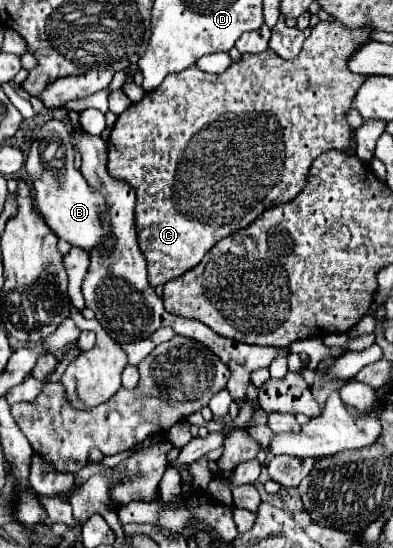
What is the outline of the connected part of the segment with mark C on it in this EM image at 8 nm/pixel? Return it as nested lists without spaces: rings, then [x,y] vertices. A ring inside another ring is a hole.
[[[336,19],[334,21],[320,21],[316,27],[312,27],[312,31],[310,31],[308,39],[304,41],[304,47],[296,59],[290,59],[290,61],[280,59],[272,49],[268,49],[268,51],[258,53],[258,55],[244,53],[240,61],[234,61],[220,75],[202,73],[196,65],[192,65],[190,69],[186,69],[182,73],[172,73],[170,77],[166,77],[166,81],[162,81],[162,85],[158,89],[146,93],[142,101],[130,105],[118,117],[118,121],[110,133],[110,139],[108,139],[108,173],[110,173],[110,177],[132,185],[132,189],[136,191],[134,223],[136,223],[138,247],[140,247],[140,251],[148,263],[148,281],[152,287],[166,285],[166,281],[178,279],[188,269],[194,269],[202,261],[202,257],[212,249],[212,245],[216,245],[220,239],[246,229],[266,209],[290,203],[294,197],[298,197],[298,193],[302,193],[302,189],[306,187],[310,165],[318,155],[322,155],[330,149],[348,151],[352,129],[346,121],[346,111],[350,109],[354,93],[360,89],[360,85],[364,81],[362,75],[350,73],[348,61],[358,51],[358,47],[362,47],[362,43],[370,41],[370,35],[374,31],[376,29],[370,29],[370,25],[366,25],[366,29],[346,29],[346,25],[338,23]]]

